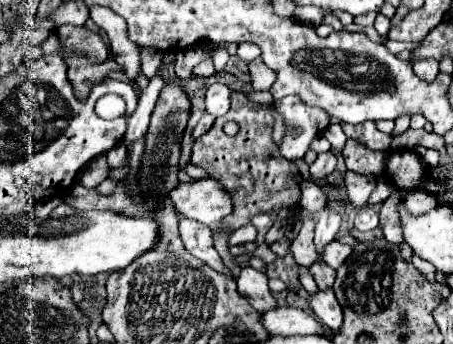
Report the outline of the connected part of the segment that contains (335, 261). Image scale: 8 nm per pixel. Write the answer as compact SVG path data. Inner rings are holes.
M335 241L335 243L331 243L331 247L327 247L327 255L323 255L323 261L325 261L329 267L337 269L337 267L341 267L341 263L351 255L351 251L353 251L351 245L345 245L345 243Z

